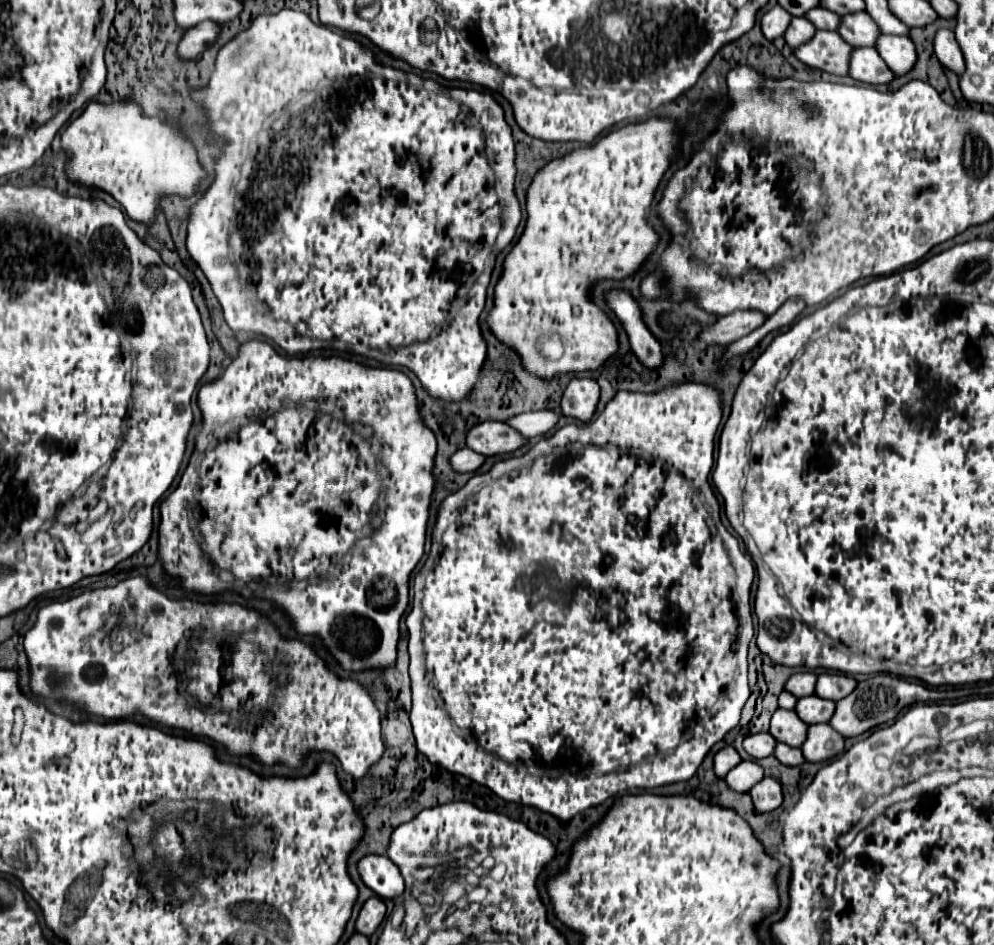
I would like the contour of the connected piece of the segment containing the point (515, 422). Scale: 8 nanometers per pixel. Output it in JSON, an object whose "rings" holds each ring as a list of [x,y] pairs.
{"rings":[[[541,410],[516,415],[508,421],[508,425],[518,429],[526,437],[538,437],[538,435],[546,435],[558,421],[560,421],[560,413]]]}

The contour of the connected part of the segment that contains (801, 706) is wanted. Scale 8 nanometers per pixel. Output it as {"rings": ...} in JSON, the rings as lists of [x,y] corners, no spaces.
{"rings":[[[810,695],[810,697],[798,699],[798,705],[794,711],[806,725],[816,725],[816,723],[828,723],[832,719],[834,709],[836,709],[836,703]]]}

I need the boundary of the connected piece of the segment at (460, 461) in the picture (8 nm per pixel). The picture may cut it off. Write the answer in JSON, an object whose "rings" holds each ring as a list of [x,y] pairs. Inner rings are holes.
{"rings":[[[464,447],[464,449],[456,451],[456,453],[452,455],[452,459],[450,459],[450,463],[452,463],[454,471],[460,471],[460,473],[476,471],[476,469],[480,469],[480,467],[482,467],[482,463],[484,463],[484,461],[486,461],[486,457],[484,457],[484,455],[476,453],[476,451],[468,449],[468,447]]]}

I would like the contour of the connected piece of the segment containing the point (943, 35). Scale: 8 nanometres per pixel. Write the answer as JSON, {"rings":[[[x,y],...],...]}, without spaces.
{"rings":[[[940,29],[936,33],[936,39],[934,39],[934,51],[936,51],[936,57],[940,59],[940,63],[954,71],[956,75],[962,75],[964,73],[964,57],[962,57],[962,51],[958,47],[958,41],[954,37],[954,31],[950,29]]]}

